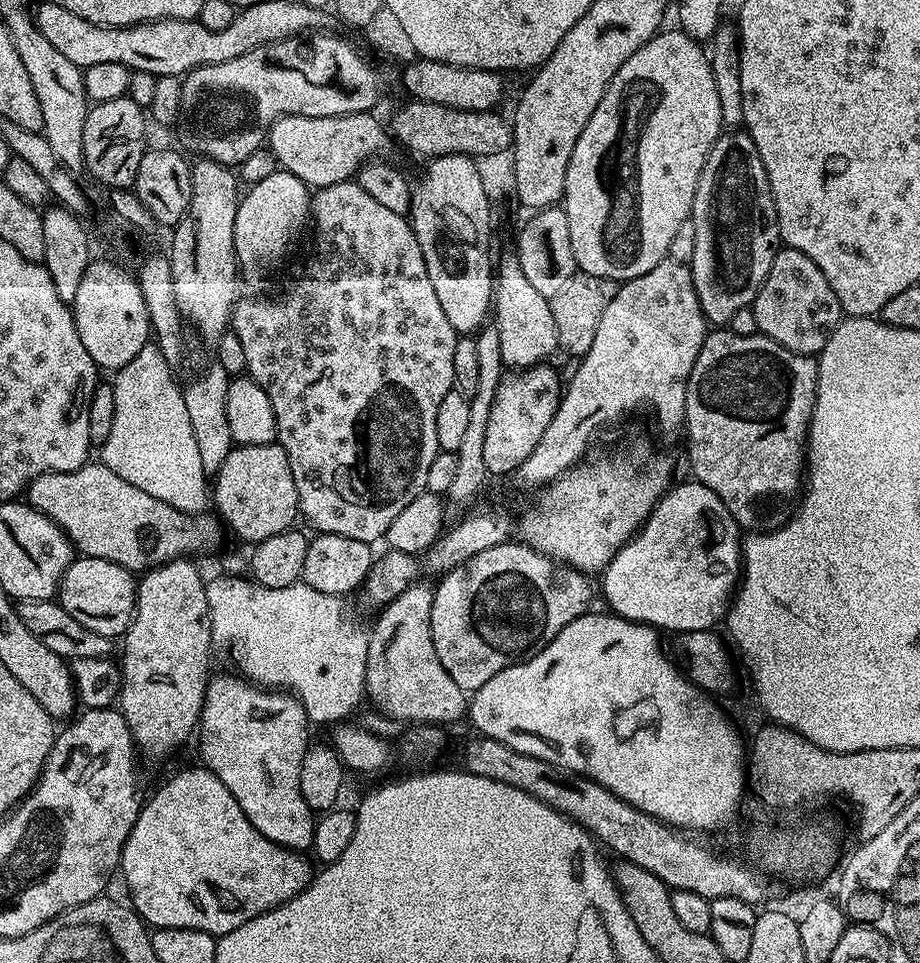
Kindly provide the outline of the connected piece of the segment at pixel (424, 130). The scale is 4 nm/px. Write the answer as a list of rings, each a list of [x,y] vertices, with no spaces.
[[[407,101],[388,121],[389,135],[410,151],[436,159],[440,156],[471,156],[479,159],[486,155],[511,149],[511,125],[495,111],[456,111],[437,103]]]

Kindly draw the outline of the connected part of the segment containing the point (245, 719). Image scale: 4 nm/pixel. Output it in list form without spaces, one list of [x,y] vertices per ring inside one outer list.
[[[213,675],[204,690],[204,705],[198,725],[203,767],[213,772],[222,782],[222,786],[226,786],[230,794],[234,794],[238,806],[242,806],[242,814],[250,818],[258,834],[270,838],[270,842],[283,848],[311,849],[316,820],[312,809],[306,806],[306,798],[302,798],[298,782],[298,774],[302,774],[302,758],[310,747],[310,721],[304,704],[290,692],[265,690],[239,675],[233,675]]]

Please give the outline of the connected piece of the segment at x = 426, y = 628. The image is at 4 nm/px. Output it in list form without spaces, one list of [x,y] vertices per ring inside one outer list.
[[[411,584],[398,598],[379,609],[376,625],[371,625],[366,654],[364,691],[382,711],[396,720],[413,720],[416,726],[449,726],[465,715],[470,703],[463,688],[446,674],[446,666],[434,654],[430,634],[433,585]]]

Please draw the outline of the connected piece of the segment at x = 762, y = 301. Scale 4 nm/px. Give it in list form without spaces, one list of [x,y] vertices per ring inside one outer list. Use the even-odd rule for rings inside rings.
[[[787,246],[777,251],[770,274],[762,282],[751,305],[756,327],[765,336],[803,356],[815,357],[826,346],[828,335],[840,325],[840,303],[826,282],[826,274],[798,250]]]

